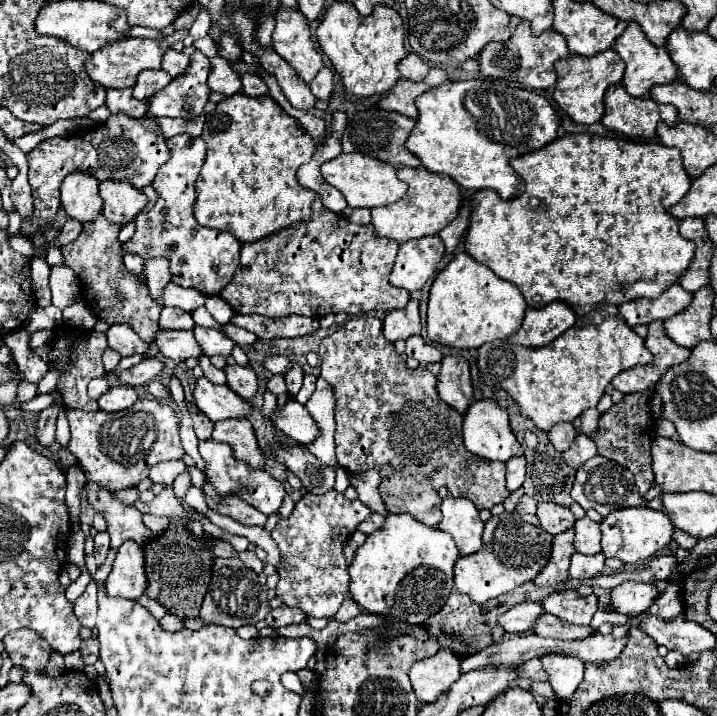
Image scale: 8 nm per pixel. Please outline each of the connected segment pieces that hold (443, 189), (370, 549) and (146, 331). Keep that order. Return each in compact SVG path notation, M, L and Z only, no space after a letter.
M419 166L419 168L399 168L397 178L407 182L409 190L403 196L403 200L371 210L375 236L391 238L397 244L403 244L411 238L423 238L423 236L439 234L459 214L461 194L459 194L459 186L451 178L447 178L443 174L433 174L433 172L425 170L423 166Z
M389 514L383 528L369 534L365 544L355 552L349 566L351 598L371 614L423 624L443 608L447 594L451 594L457 558L457 546L447 532L423 526L409 514Z
M99 214L99 220L83 224L83 232L79 238L67 246L63 246L63 258L65 264L77 274L81 280L85 304L93 310L93 314L107 324L129 324L141 340L151 344L151 338L155 336L155 330L159 330L159 314L163 306L155 302L149 294L149 288L141 278L133 272L129 272L123 264L121 254L121 242L117 240L121 226L109 222L103 214Z

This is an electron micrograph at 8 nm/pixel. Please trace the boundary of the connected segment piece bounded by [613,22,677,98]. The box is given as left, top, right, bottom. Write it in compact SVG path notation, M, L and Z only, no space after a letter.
M635 22L627 24L627 30L615 40L615 52L623 58L625 62L625 74L623 74L623 86L631 96L647 96L649 88L655 84L667 84L673 82L677 78L677 66L673 64L673 60L669 58L665 48L659 48L655 44L651 44L647 40L647 36L643 34L643 30L639 30L639 26L635 26Z

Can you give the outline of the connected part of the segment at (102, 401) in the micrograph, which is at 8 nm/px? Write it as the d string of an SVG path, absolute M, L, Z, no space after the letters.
M119 384L109 388L97 402L99 402L99 408L105 412L119 412L133 406L135 400L137 400L137 392L133 388Z

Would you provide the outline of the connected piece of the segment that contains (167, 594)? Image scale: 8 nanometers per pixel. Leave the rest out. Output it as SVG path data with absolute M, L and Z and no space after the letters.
M177 520L175 528L169 528L161 536L157 536L145 548L145 554L147 554L147 580L149 580L145 596L165 606L169 614L175 614L179 618L197 618L203 596L211 580L213 554L205 550L201 540L193 538L187 532L185 520Z

